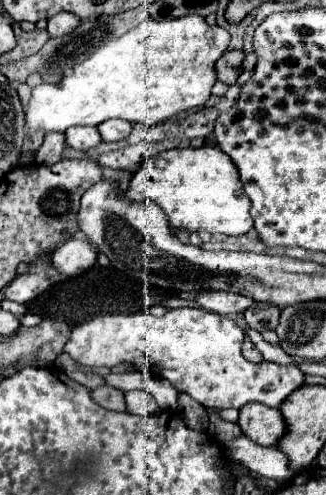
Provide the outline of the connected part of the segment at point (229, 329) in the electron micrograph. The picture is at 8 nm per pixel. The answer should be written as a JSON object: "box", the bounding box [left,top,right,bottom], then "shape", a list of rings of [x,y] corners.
{"box":[63,308,305,408],"shape":[[[177,308],[157,318],[143,314],[103,314],[75,326],[63,352],[89,368],[113,368],[121,362],[149,370],[151,376],[169,380],[179,392],[187,392],[205,408],[243,408],[247,402],[261,402],[279,408],[281,402],[305,382],[297,366],[273,362],[251,364],[241,354],[243,330],[227,316],[203,308]]]}

